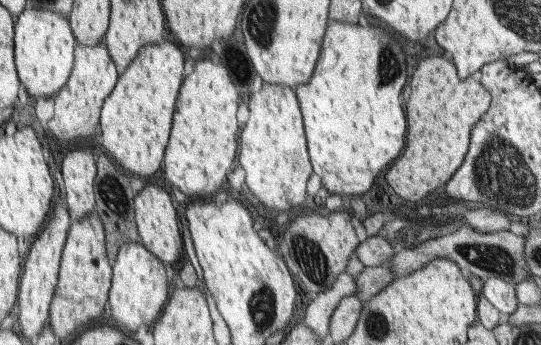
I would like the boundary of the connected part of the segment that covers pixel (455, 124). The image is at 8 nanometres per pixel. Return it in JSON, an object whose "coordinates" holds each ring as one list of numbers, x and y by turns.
{"coordinates":[[431,56,424,58,410,79,410,97,406,103,406,115,410,114,409,135,406,136,406,149,398,163,394,163,386,173,390,187,404,200,415,202,419,206,426,205,426,197,430,191,444,187,457,173,465,155,468,153,470,133,481,118,488,113,492,105,492,93,476,79,469,77,460,79,457,68,447,56]]}

